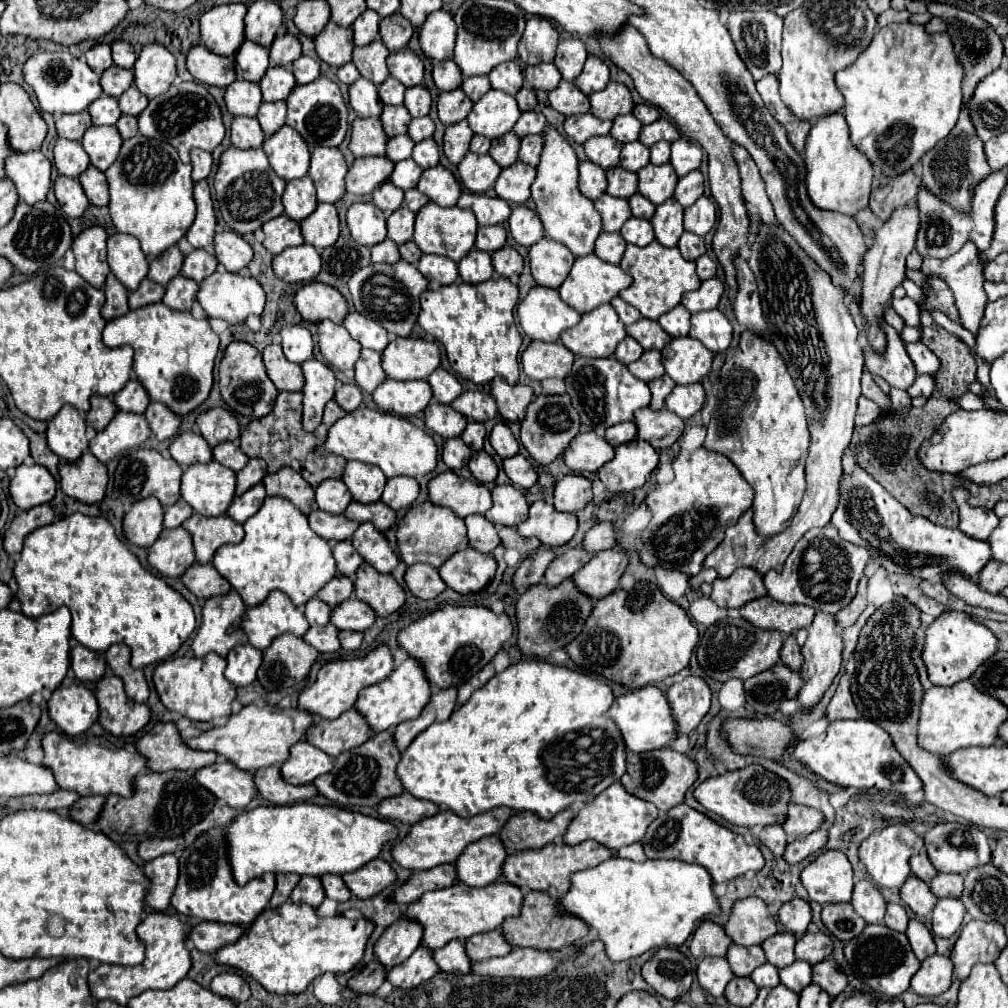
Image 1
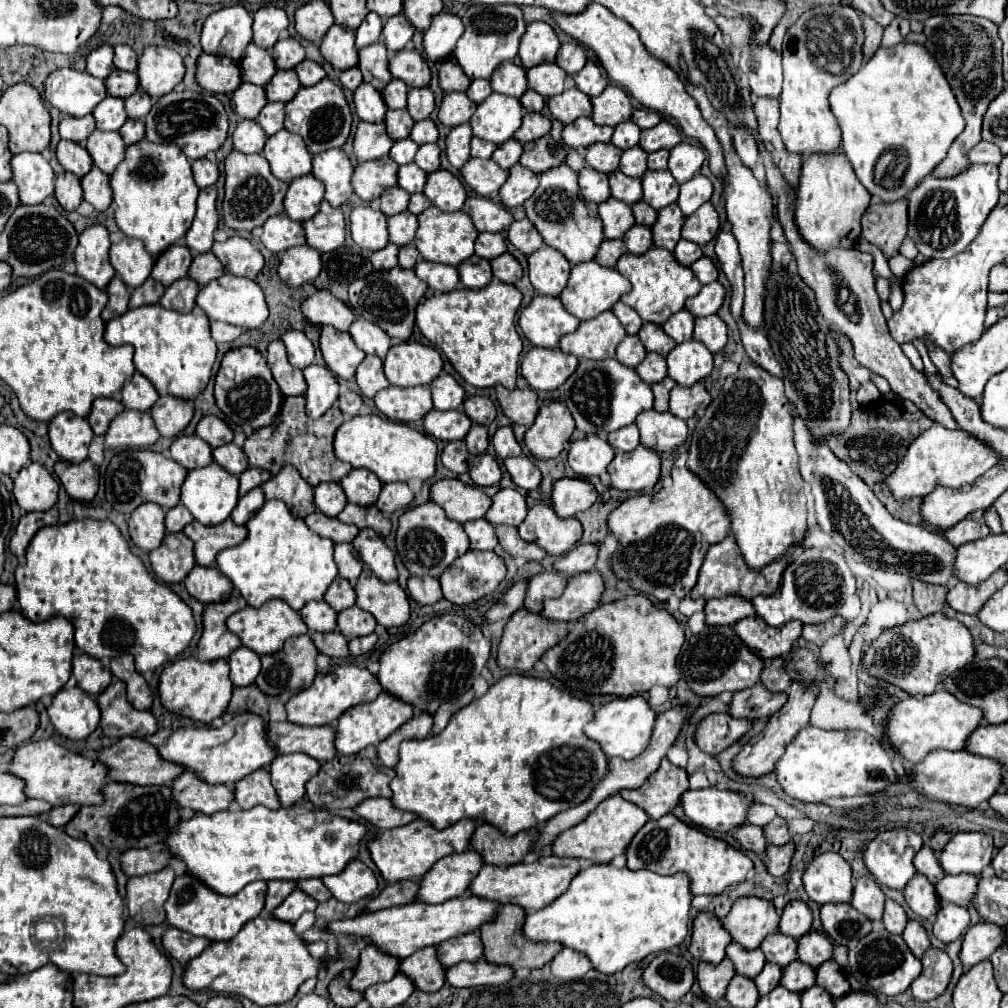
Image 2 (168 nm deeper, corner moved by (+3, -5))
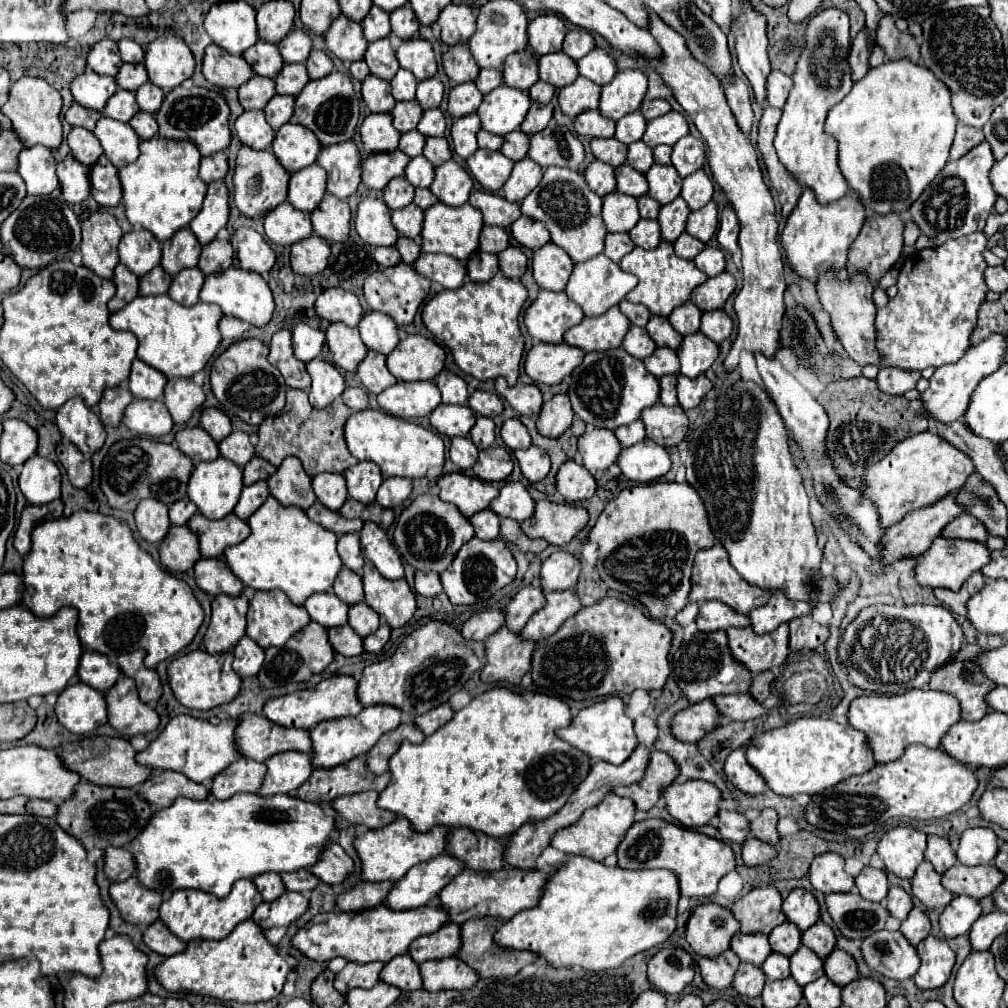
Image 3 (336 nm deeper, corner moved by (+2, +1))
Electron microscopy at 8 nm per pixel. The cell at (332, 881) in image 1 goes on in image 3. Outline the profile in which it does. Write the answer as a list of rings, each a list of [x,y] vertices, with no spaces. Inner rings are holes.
[[[293,871],[293,873],[283,873],[281,875],[283,885],[287,891],[297,891],[297,893],[309,893],[319,885],[319,879],[309,873],[309,871]]]

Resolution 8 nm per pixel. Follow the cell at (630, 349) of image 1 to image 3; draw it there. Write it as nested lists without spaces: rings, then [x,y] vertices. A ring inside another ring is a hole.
[[[633,325],[629,329],[629,333],[625,335],[625,339],[623,339],[623,349],[627,349],[631,355],[635,355],[639,359],[649,357],[655,351],[655,347],[657,347],[655,341],[649,339],[647,329],[643,329],[643,327]]]

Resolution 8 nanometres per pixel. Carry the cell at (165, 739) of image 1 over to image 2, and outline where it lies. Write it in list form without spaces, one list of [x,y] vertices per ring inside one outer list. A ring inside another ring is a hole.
[[[124,737],[118,743],[114,743],[112,747],[102,749],[98,759],[104,765],[108,765],[110,779],[132,783],[132,785],[172,785],[174,777],[178,777],[178,773],[184,771],[182,765],[174,765],[166,761],[164,757],[160,757],[154,745],[150,745],[144,739],[134,739],[134,737]]]

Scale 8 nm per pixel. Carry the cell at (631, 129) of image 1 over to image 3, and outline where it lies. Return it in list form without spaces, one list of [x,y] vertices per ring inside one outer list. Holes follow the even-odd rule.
[[[633,111],[631,115],[625,115],[623,119],[617,121],[617,131],[615,131],[615,137],[621,141],[621,143],[635,143],[643,137],[645,133],[645,119],[641,115],[641,111]]]

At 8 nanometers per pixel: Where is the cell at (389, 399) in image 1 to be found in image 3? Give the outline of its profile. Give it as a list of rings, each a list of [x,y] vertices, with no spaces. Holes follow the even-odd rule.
[[[399,381],[377,395],[379,405],[401,419],[427,417],[441,403],[439,389],[431,381]]]

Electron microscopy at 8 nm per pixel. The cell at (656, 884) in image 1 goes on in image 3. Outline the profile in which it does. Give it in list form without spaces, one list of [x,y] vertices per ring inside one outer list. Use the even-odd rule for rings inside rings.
[[[573,857],[547,879],[541,901],[535,907],[517,913],[511,921],[505,921],[497,929],[493,939],[499,947],[531,951],[555,969],[573,965],[579,965],[589,971],[617,969],[625,959],[663,943],[673,933],[677,901],[679,881],[675,873],[667,869],[629,871],[621,867],[605,867],[603,863],[591,861],[587,857]]]

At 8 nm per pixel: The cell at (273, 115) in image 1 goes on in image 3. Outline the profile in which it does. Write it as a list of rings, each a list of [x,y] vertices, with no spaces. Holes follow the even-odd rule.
[[[275,95],[269,105],[265,107],[267,123],[277,131],[281,125],[285,125],[295,111],[295,97],[291,95]]]

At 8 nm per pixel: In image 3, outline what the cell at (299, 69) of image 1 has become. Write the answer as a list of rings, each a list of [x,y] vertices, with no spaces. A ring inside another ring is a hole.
[[[315,49],[311,51],[311,55],[309,55],[305,65],[307,65],[307,71],[309,71],[311,79],[321,79],[321,77],[325,77],[325,75],[329,75],[333,71],[331,57],[327,53],[315,51]]]

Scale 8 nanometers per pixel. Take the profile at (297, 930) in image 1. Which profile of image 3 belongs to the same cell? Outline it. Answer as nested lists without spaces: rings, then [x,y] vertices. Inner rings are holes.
[[[247,919],[239,923],[239,927],[235,927],[235,931],[223,941],[189,941],[185,951],[159,963],[153,975],[169,993],[193,993],[221,1001],[259,1003],[281,993],[285,977],[291,969],[293,967],[277,953],[277,949],[267,943],[263,929]]]

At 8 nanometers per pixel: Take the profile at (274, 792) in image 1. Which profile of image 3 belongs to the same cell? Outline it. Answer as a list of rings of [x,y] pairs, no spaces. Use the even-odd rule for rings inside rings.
[[[241,757],[213,779],[209,791],[215,799],[229,799],[239,791],[257,793],[263,783],[263,777],[265,777],[265,763]]]

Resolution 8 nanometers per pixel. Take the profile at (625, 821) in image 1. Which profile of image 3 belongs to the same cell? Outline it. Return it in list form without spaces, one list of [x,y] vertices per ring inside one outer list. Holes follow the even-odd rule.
[[[607,793],[603,797],[603,801],[591,809],[587,809],[581,819],[577,823],[573,823],[571,827],[563,827],[559,829],[553,839],[551,845],[563,853],[569,855],[583,855],[589,857],[593,861],[603,861],[607,855],[615,853],[623,833],[633,825],[635,817],[635,805],[631,803],[631,799],[625,797],[617,797],[615,793]]]

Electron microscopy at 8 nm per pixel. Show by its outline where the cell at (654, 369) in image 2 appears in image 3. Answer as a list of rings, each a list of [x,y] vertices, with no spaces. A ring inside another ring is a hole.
[[[655,349],[653,355],[649,355],[643,363],[645,363],[647,371],[653,373],[657,379],[663,375],[679,373],[679,359],[673,349]]]

